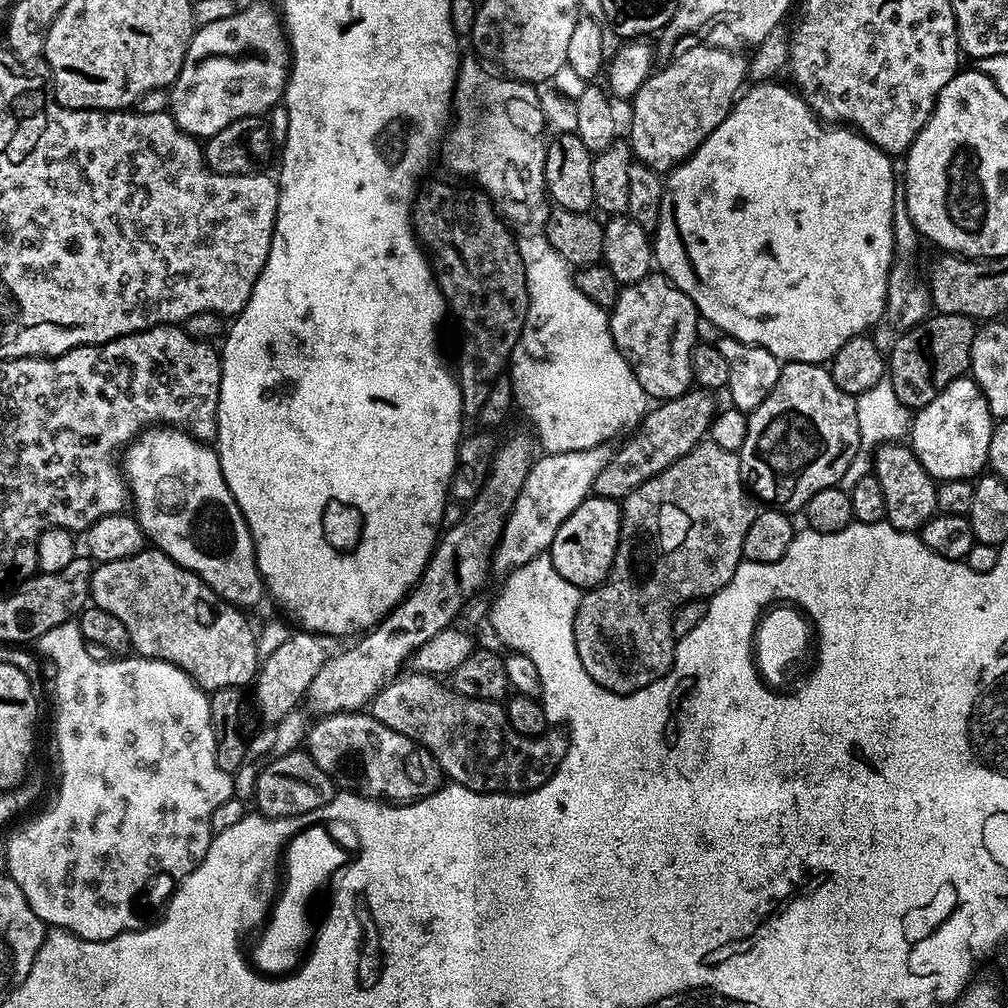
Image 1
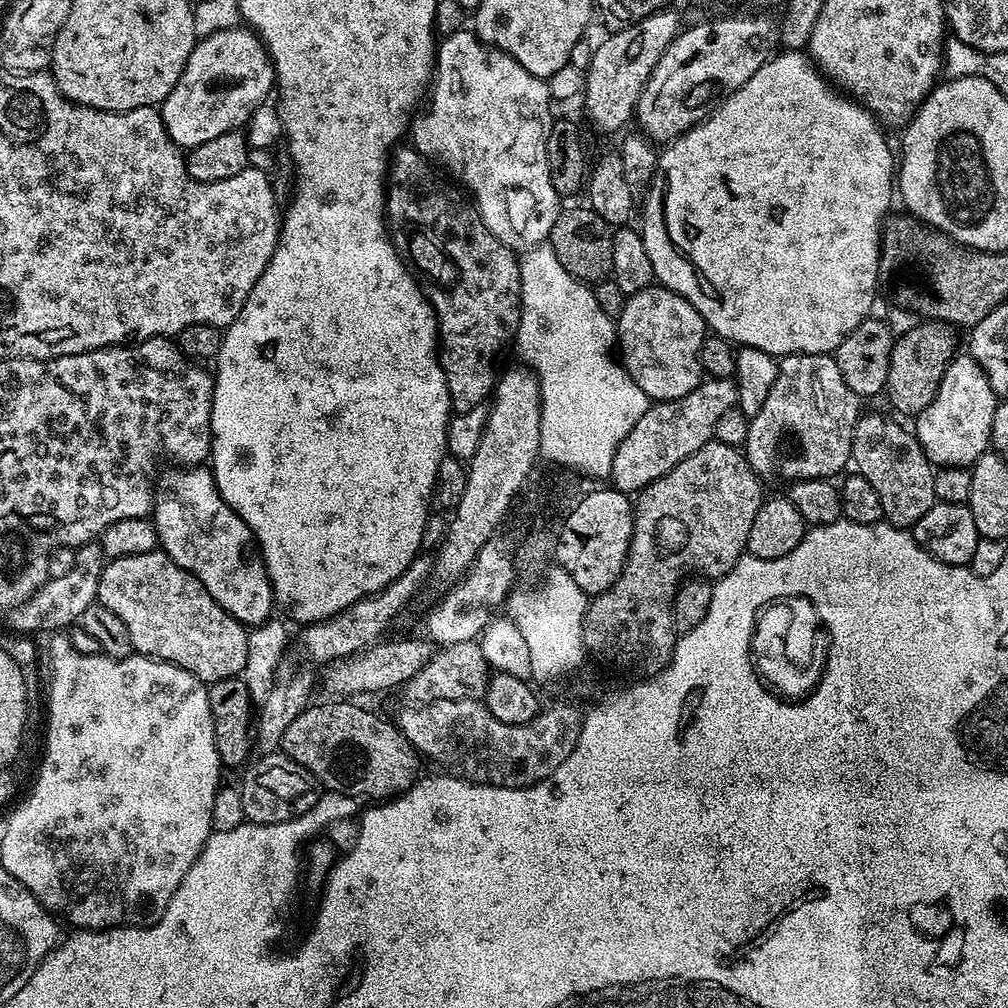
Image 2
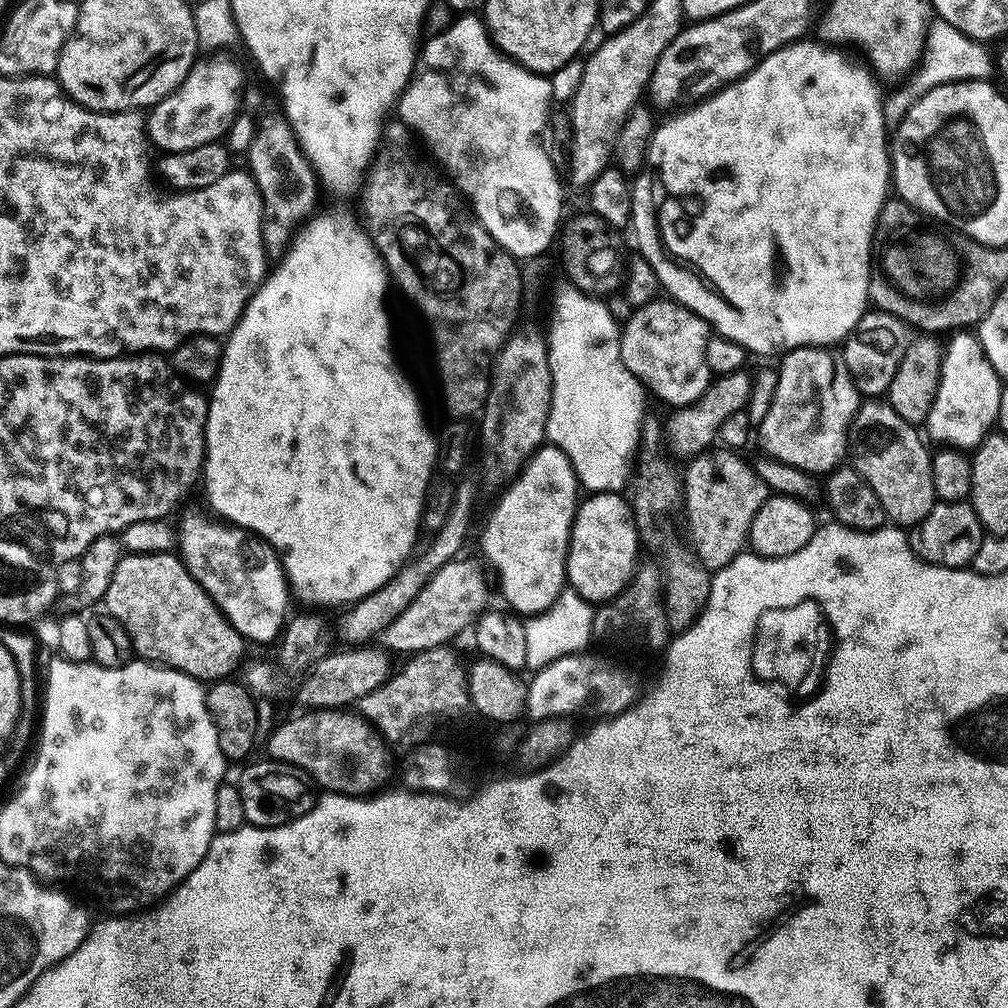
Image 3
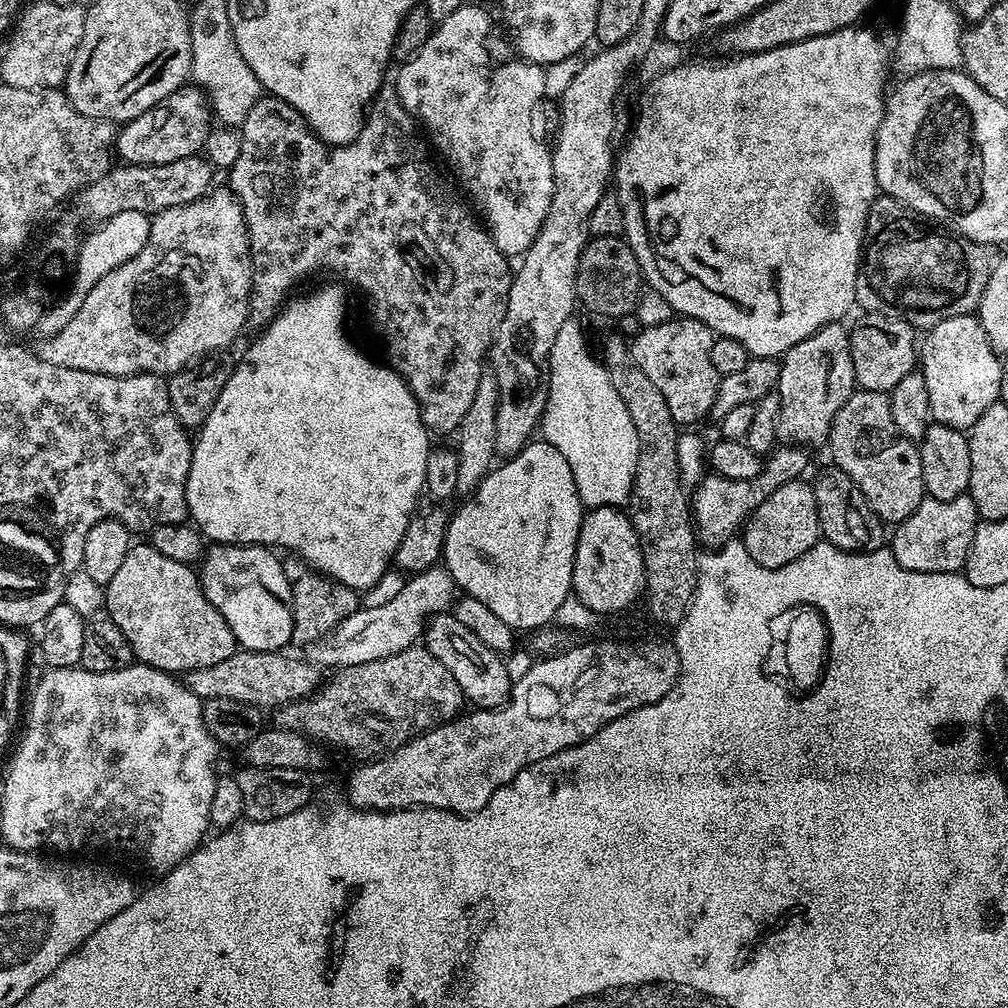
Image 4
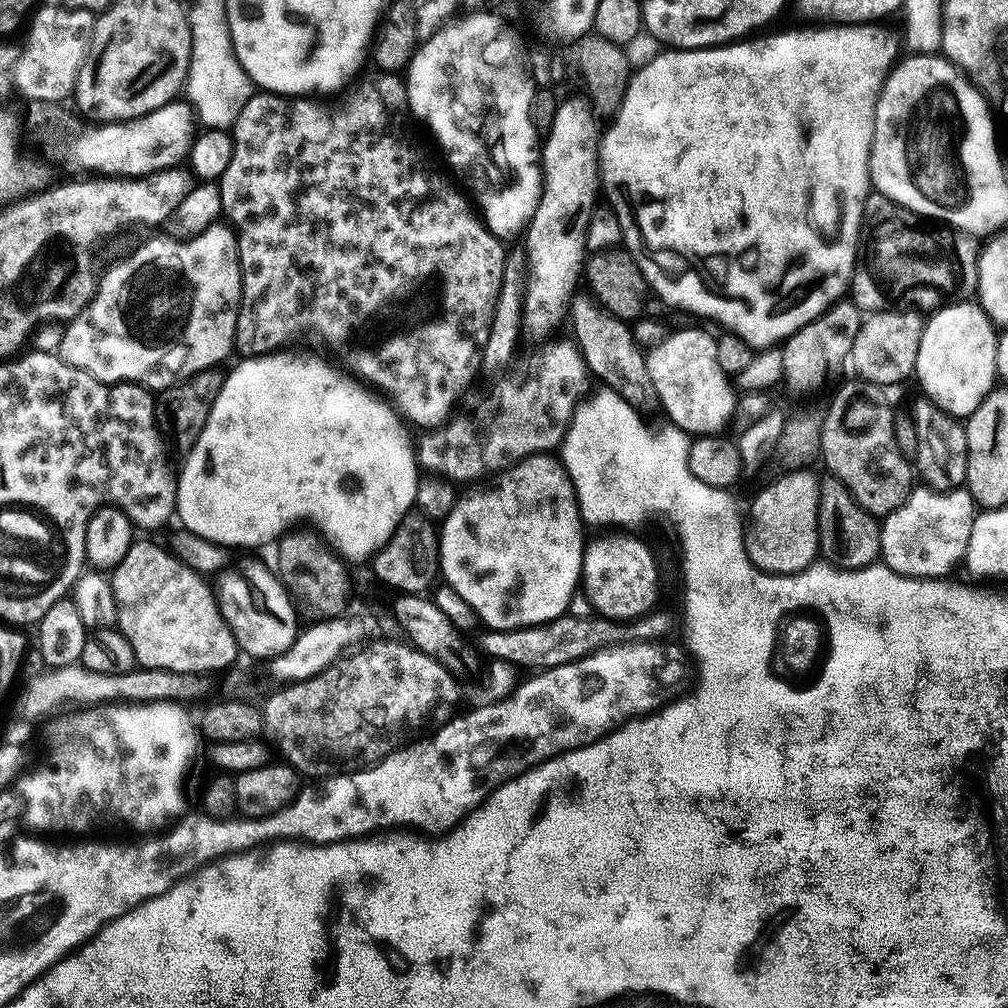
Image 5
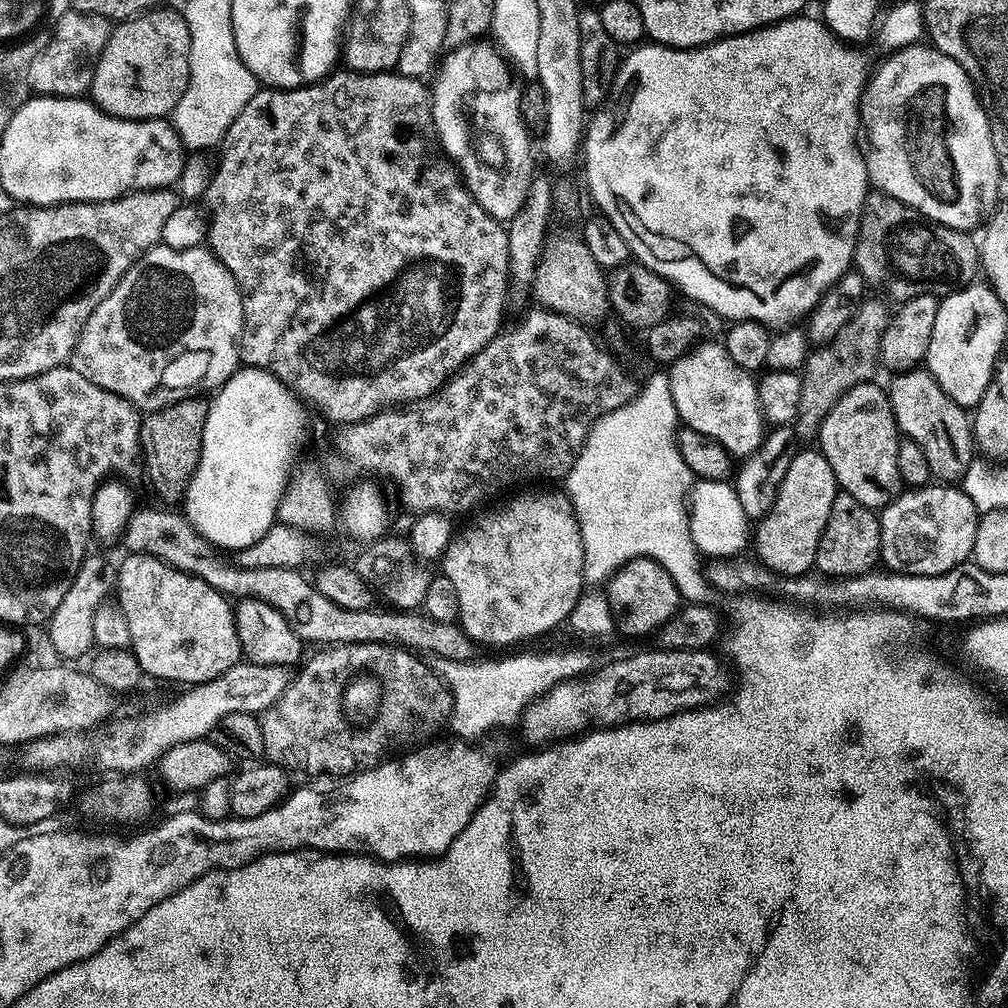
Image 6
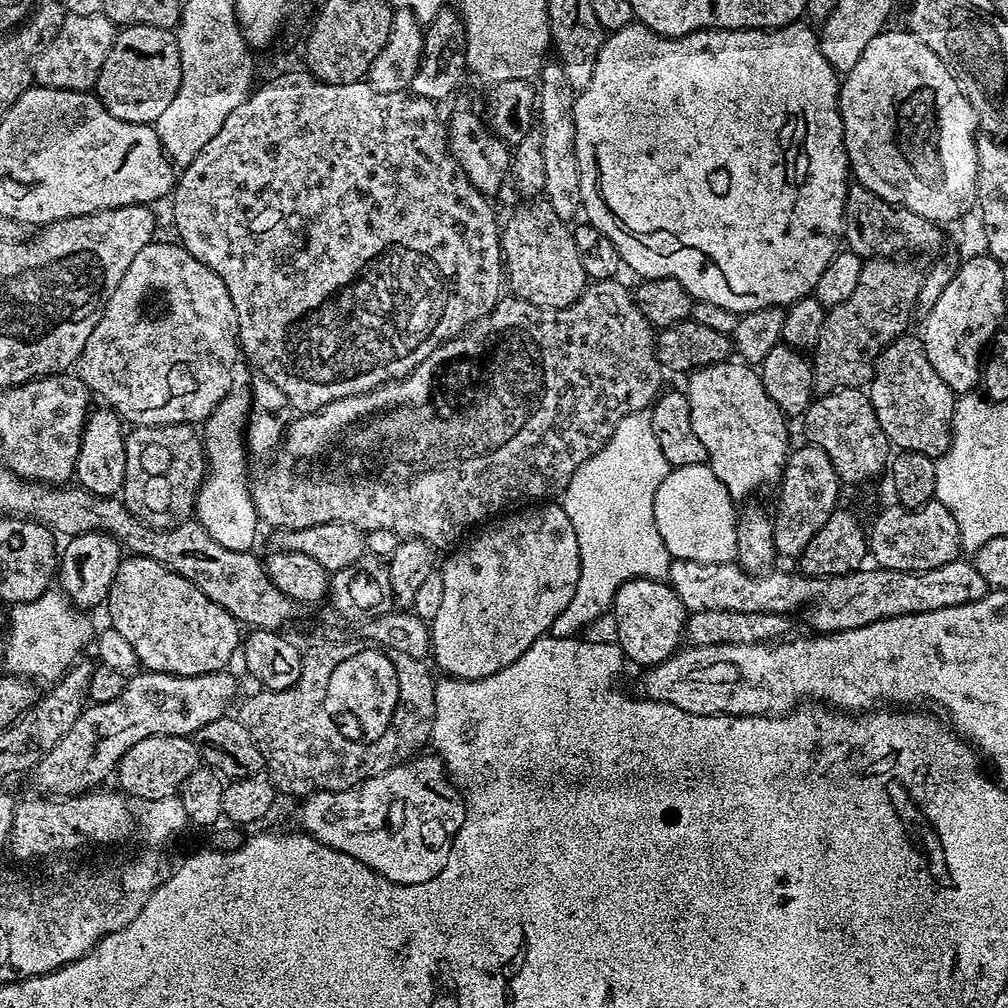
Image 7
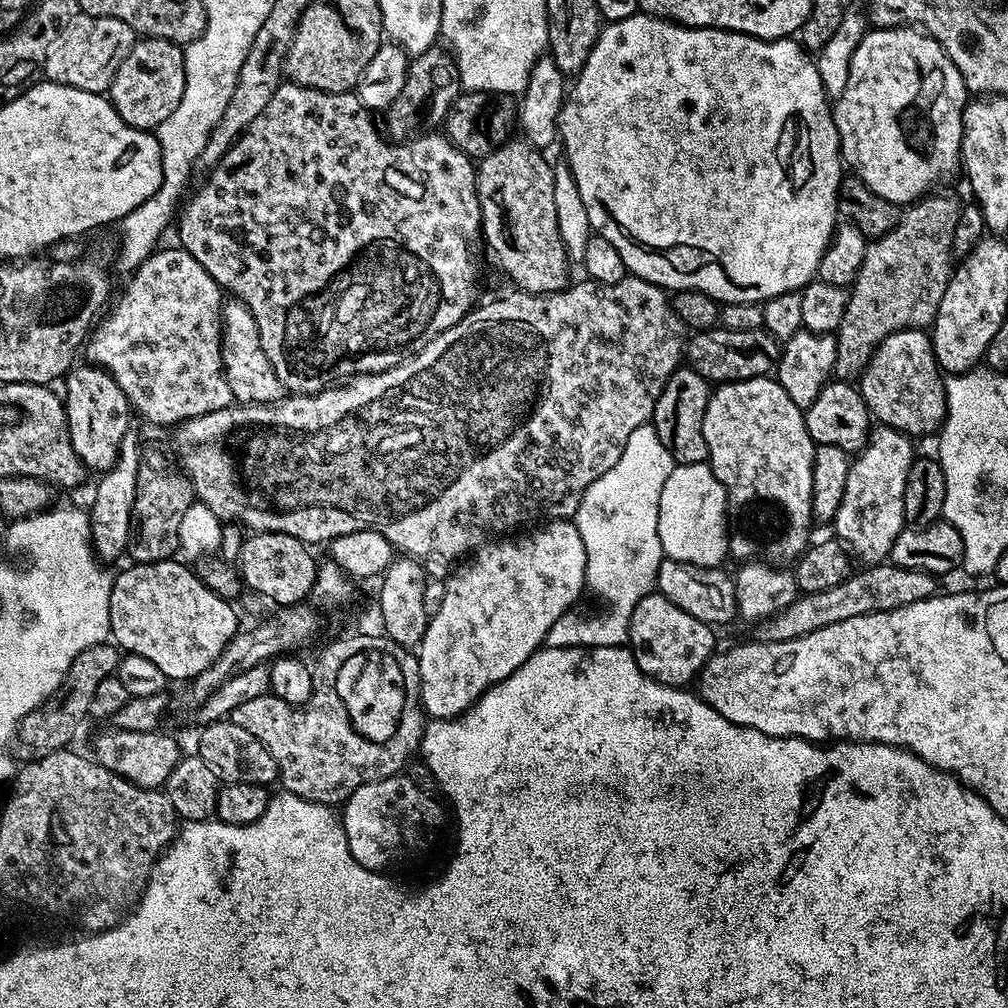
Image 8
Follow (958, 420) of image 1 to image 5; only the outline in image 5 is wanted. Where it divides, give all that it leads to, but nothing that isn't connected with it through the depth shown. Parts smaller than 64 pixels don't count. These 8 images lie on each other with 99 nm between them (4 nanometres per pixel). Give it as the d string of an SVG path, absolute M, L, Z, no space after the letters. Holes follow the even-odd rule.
M964 298L959 302L948 302L945 308L940 308L924 321L922 342L918 342L918 362L914 373L914 380L920 383L923 395L934 406L938 406L946 414L957 418L966 418L982 406L982 402L997 387L996 375L996 338L997 325L984 312L979 303Z

